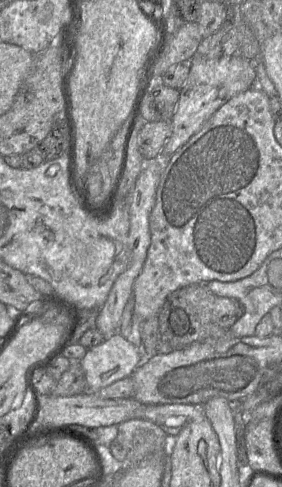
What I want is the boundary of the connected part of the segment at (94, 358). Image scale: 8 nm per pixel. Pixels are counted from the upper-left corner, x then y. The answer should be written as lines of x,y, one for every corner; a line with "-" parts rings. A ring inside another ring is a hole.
119,332
89,349
79,361
84,371
87,390
97,392
117,380
131,376
143,361
143,345
139,349

